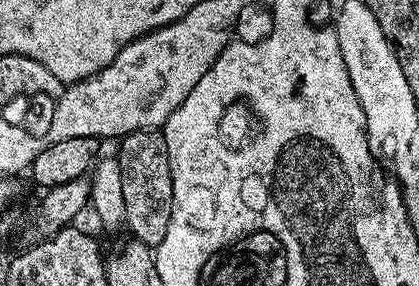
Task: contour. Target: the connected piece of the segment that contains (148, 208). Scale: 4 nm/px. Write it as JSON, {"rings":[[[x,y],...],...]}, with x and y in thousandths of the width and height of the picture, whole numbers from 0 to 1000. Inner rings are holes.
{"rings":[[[384,458],[308,462],[289,479],[291,503],[277,528],[277,556],[286,580],[286,622],[296,636],[296,748],[301,752],[298,794],[310,797],[308,822],[317,836],[344,850],[360,874],[391,846],[391,818],[401,818],[401,776],[411,776],[411,594],[401,566],[401,510]]]}

